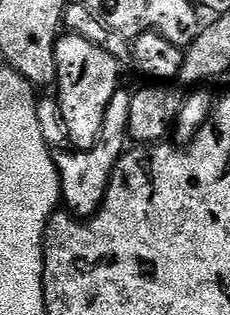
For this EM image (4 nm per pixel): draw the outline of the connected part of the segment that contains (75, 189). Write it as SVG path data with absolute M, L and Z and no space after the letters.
M118 88L110 98L104 114L103 127L92 149L87 151L68 150L53 154L55 168L60 172L60 197L66 209L79 218L90 218L99 211L107 191L107 182L112 169L122 156L127 143L128 112L131 105L130 93Z

